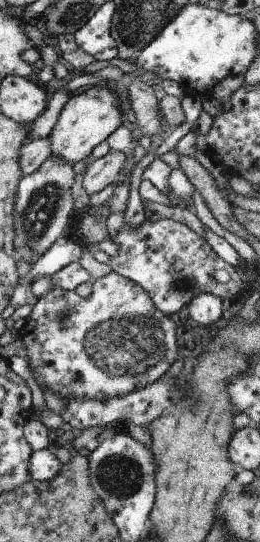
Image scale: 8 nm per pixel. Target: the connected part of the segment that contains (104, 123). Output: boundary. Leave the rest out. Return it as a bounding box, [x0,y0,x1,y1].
[47,83,124,165]

